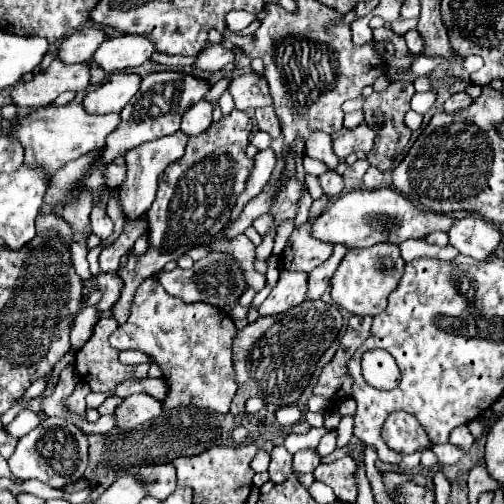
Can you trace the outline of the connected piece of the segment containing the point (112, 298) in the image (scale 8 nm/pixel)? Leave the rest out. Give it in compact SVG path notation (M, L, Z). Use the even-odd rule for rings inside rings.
M100 273L98 277L90 277L88 281L84 281L84 289L82 295L88 297L94 289L98 289L102 293L102 299L94 305L98 311L110 311L112 305L118 301L120 297L120 289L122 289L122 279L116 273Z

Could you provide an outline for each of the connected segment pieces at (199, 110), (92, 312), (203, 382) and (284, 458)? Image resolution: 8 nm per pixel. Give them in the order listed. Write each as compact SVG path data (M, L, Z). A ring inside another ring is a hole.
M198 101L192 105L184 115L182 115L182 125L180 131L186 133L188 137L204 133L212 123L212 105L208 101Z
M82 307L82 311L78 313L76 321L74 321L74 327L70 331L70 343L71 348L74 350L79 350L84 346L86 341L90 338L90 333L94 329L94 323L98 321L96 319L98 311L94 307Z
M148 277L146 281L142 281L142 285L138 287L134 295L130 319L124 325L118 325L118 329L110 335L110 345L118 351L126 351L126 349L142 351L152 359L154 365L162 369L164 379L168 383L168 393L162 399L162 409L194 405L194 407L214 409L216 413L228 413L230 401L236 393L234 367L232 367L234 335L236 335L236 327L226 313L206 303L184 303L182 299L172 297L166 291L162 291L162 285L158 285L154 277Z
M284 445L274 447L268 473L270 473L270 479L274 483L282 483L292 475L292 455L286 451Z

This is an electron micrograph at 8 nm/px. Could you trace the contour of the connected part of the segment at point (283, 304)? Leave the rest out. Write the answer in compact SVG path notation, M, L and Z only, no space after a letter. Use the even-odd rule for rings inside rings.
M280 271L280 279L276 287L266 297L266 301L260 305L258 313L264 317L264 315L278 315L278 313L288 311L306 299L306 289L308 289L306 273Z

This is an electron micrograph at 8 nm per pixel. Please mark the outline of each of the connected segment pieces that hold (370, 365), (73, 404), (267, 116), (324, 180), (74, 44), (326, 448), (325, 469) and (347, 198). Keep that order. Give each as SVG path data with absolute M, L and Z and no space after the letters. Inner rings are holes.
M382 349L364 353L362 373L364 373L364 379L368 381L368 385L382 389L382 391L394 389L400 381L400 369L398 369L394 357L390 357L390 353L386 353Z
M80 381L73 393L64 400L64 403L69 406L71 411L86 418L86 396L90 392L89 385Z
M262 107L262 109L256 109L254 113L256 117L256 123L262 131L270 133L272 137L280 137L280 125L278 125L278 117L274 113L272 107Z
M326 171L326 173L322 173L322 175L320 175L320 185L322 185L324 193L330 195L330 197L338 197L338 195L342 193L342 189L344 189L342 177L340 177L336 171Z
M84 25L82 29L74 31L70 37L64 37L58 45L58 59L62 63L84 63L90 61L98 45L104 41L104 33L94 29L92 25Z
M328 429L328 433L320 439L320 443L318 443L318 453L322 455L322 457L326 457L326 455L330 455L334 449L336 449L336 439L338 439L338 431L336 429Z
M342 457L338 461L318 465L314 469L314 479L330 485L336 499L354 503L356 493L358 493L356 479L354 479L356 467L358 467L358 461L354 461L352 457Z
M382 187L382 189L352 189L340 195L318 219L312 221L312 233L320 241L332 245L346 245L348 249L372 247L376 243L400 245L406 239L422 239L432 231L446 231L452 225L452 217L436 215L432 211L422 211L414 207L402 193Z

